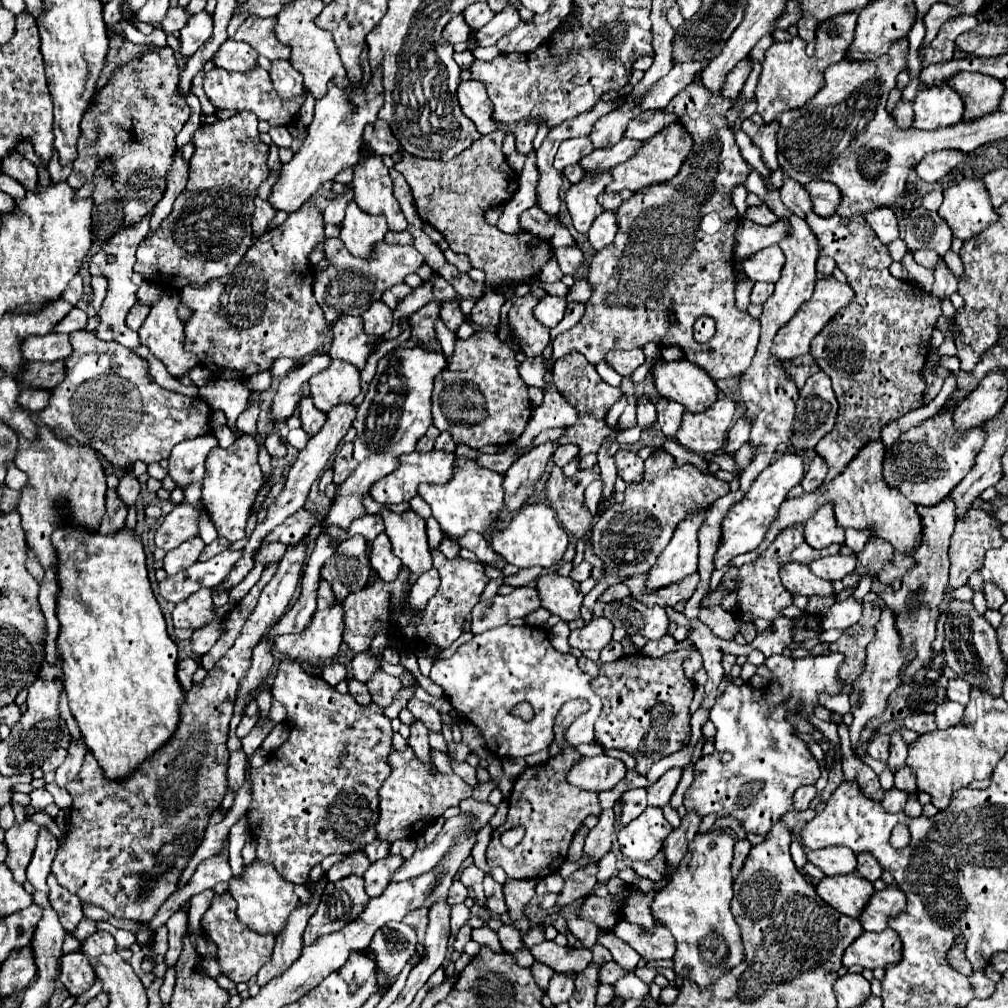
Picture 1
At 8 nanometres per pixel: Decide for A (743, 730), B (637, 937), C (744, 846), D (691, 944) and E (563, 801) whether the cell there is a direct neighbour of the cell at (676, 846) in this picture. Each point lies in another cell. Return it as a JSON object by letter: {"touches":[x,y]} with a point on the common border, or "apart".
{"A":{"touches":[696,812]},"B":"apart","C":"apart","D":{"touches":[683,855]},"E":"apart"}

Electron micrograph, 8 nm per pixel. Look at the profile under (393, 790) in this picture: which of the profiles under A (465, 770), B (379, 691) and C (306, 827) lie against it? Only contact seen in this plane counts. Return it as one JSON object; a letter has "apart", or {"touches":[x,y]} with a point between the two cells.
{"A":{"touches":[463,779]},"B":"apart","C":{"touches":[379,788]}}

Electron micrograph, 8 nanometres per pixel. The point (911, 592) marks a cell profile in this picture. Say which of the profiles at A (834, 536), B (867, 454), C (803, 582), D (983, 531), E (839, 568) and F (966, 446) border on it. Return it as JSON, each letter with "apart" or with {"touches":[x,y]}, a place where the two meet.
{"A":"apart","B":{"touches":[921,529]},"C":"apart","D":{"touches":[948,558]},"E":"apart","F":{"touches":[933,506]}}

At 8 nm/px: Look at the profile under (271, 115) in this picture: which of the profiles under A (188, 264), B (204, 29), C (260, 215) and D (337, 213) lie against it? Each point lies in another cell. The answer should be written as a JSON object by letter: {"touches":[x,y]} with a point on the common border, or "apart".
{"A":{"touches":[251,112]},"B":"apart","C":"apart","D":"apart"}

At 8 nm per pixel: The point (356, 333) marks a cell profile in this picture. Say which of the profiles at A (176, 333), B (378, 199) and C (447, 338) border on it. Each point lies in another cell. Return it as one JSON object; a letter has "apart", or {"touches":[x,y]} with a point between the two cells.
{"A":"apart","B":"apart","C":"apart"}

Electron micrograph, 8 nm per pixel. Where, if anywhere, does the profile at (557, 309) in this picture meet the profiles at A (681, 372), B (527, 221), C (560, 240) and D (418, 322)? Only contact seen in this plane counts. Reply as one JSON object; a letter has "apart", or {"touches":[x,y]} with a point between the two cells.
{"A":"apart","B":"apart","C":"apart","D":"apart"}

